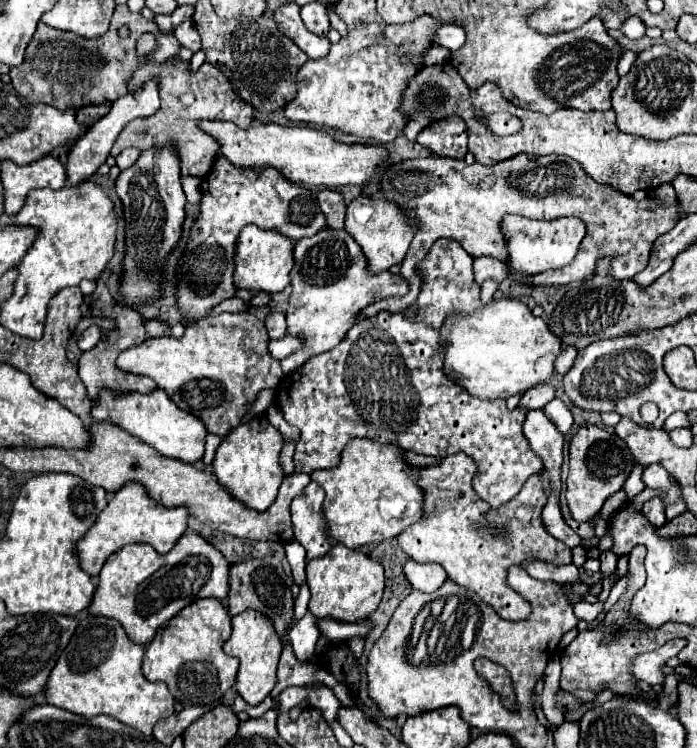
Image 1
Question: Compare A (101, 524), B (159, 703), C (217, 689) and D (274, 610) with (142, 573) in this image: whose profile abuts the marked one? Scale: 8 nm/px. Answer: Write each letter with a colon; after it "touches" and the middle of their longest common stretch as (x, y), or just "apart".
A: touches (141, 543)
B: touches (121, 627)
C: touches (181, 610)
D: touches (228, 583)

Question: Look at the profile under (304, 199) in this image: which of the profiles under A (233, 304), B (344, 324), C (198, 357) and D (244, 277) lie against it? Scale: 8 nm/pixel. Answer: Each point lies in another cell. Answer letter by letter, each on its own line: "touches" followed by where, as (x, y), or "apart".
A: touches (220, 303)
B: touches (310, 235)
C: touches (197, 318)
D: touches (237, 240)

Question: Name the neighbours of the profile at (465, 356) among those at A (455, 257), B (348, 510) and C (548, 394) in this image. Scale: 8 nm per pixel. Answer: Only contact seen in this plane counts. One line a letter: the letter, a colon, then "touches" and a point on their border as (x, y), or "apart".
A: touches (443, 354)
B: apart
C: touches (534, 386)

